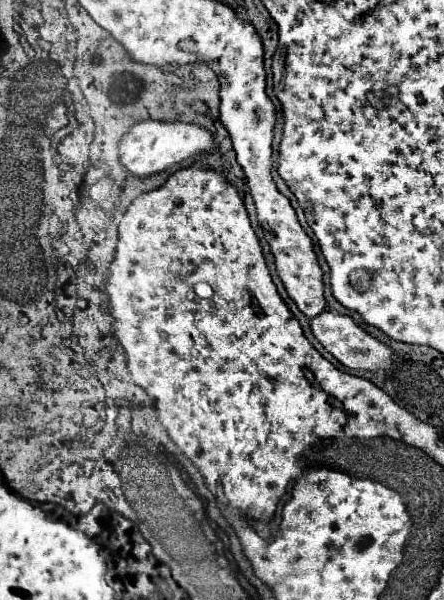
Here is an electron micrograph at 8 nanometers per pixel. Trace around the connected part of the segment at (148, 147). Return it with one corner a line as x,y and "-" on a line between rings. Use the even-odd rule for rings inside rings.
149,119
149,121
135,123
123,135
123,139
119,143
119,159
121,159
121,165
127,169
129,175
133,175
137,179
145,179
145,177
151,177
151,175
157,175
157,173
169,169
171,165
187,161
195,155
209,153
215,147
217,147
217,143
207,133
207,129
201,125
181,123
181,121
167,123
167,121

